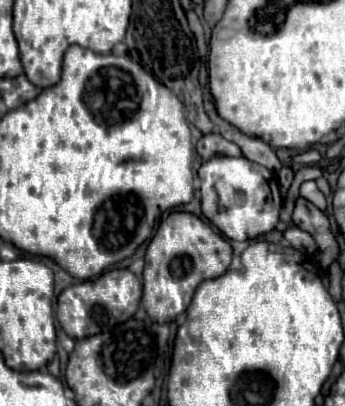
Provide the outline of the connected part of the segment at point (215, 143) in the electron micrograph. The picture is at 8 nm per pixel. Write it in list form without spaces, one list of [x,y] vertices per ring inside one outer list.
[[[210,133],[210,135],[204,135],[198,145],[196,145],[196,151],[204,157],[204,159],[212,159],[214,155],[228,155],[228,157],[240,157],[242,151],[238,145],[226,141],[222,135],[218,133]]]

